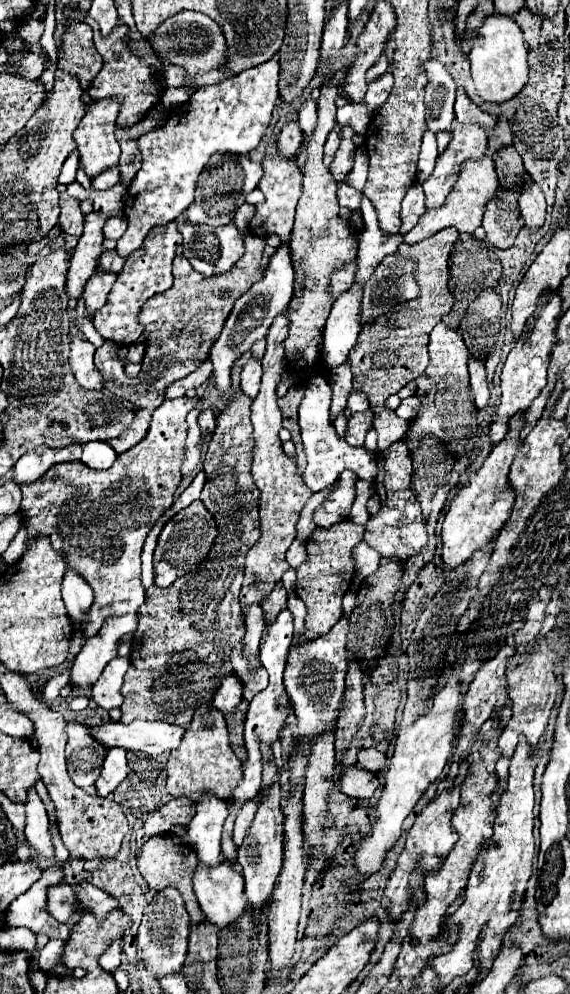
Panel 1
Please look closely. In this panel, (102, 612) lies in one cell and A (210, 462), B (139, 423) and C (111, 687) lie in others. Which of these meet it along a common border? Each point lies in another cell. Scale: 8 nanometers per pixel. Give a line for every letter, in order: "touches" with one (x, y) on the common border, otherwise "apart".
A: touches (143, 601)
B: touches (133, 445)
C: apart

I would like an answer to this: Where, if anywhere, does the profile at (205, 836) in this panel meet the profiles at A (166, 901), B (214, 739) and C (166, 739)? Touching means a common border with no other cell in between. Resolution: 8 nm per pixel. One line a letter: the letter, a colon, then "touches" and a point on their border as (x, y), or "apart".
A: apart
B: touches (213, 794)
C: apart

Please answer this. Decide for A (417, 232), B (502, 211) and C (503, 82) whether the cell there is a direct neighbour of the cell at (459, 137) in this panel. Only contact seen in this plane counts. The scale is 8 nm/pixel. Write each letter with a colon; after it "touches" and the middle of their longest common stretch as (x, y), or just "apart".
A: touches (457, 179)
B: apart
C: apart

